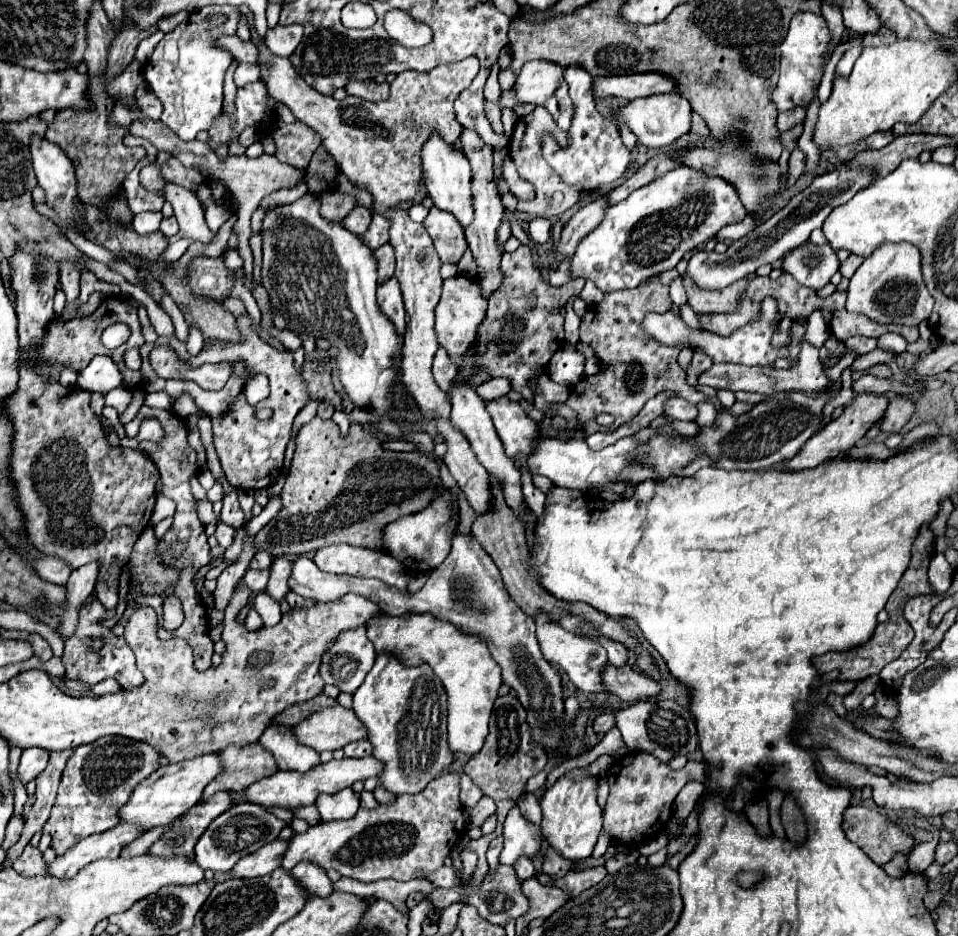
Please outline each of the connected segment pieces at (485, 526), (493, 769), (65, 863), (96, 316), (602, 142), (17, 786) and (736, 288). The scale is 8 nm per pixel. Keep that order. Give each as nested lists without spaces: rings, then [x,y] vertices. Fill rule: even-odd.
[[[490,476],[490,490],[492,490],[492,504],[490,504],[490,514],[484,514],[484,516],[478,516],[472,524],[472,536],[484,546],[484,550],[492,556],[492,560],[496,562],[500,574],[502,574],[502,580],[506,584],[506,590],[510,592],[512,600],[530,616],[534,618],[534,614],[550,614],[550,622],[558,624],[566,614],[572,614],[572,616],[582,616],[582,620],[590,622],[594,628],[596,628],[596,636],[604,636],[604,638],[610,638],[610,640],[616,640],[620,644],[624,644],[628,650],[636,652],[636,664],[642,672],[646,672],[650,678],[654,680],[660,680],[660,670],[658,666],[652,662],[648,650],[638,642],[638,638],[634,638],[618,620],[614,618],[608,618],[604,614],[600,614],[598,610],[590,610],[588,604],[582,604],[582,602],[560,602],[556,600],[554,596],[550,596],[540,584],[538,580],[534,580],[532,576],[528,576],[528,548],[526,548],[526,530],[524,530],[524,522],[520,518],[514,516],[514,512],[510,510],[510,506],[506,504],[504,496],[502,496],[502,480]]]
[[[514,694],[498,698],[494,702],[494,710],[492,710],[492,716],[490,716],[490,734],[486,736],[484,748],[478,754],[474,754],[464,766],[464,774],[482,790],[482,794],[494,798],[496,818],[498,818],[498,826],[492,834],[483,835],[477,840],[471,840],[465,846],[469,850],[474,850],[479,857],[476,871],[472,877],[472,884],[480,884],[485,878],[489,870],[486,852],[490,842],[502,834],[502,824],[506,820],[506,814],[516,804],[516,800],[524,794],[524,786],[526,786],[528,778],[538,774],[546,766],[546,762],[548,762],[546,752],[540,746],[536,746],[534,740],[532,740],[530,726],[526,724],[524,706],[518,702],[518,698]]]
[[[120,822],[118,826],[114,826],[106,832],[92,834],[92,836],[80,840],[76,846],[66,850],[66,854],[56,856],[56,860],[46,866],[46,872],[56,878],[72,878],[94,860],[118,858],[120,850],[138,836],[140,836],[140,832],[134,826]]]
[[[122,298],[118,300],[102,300],[102,304],[96,308],[96,312],[88,318],[78,318],[78,320],[72,320],[72,322],[52,322],[48,326],[48,332],[46,332],[46,338],[44,338],[44,346],[38,350],[42,354],[42,358],[46,358],[50,364],[46,366],[46,370],[42,370],[46,376],[50,376],[52,380],[58,378],[60,370],[64,364],[70,364],[76,372],[84,370],[90,360],[94,358],[94,354],[104,354],[104,356],[110,356],[114,360],[114,364],[118,364],[120,368],[120,374],[126,382],[126,386],[138,386],[142,382],[142,374],[140,372],[132,372],[130,368],[124,366],[124,360],[122,360],[122,354],[128,350],[128,348],[134,348],[134,346],[142,346],[144,344],[144,336],[142,336],[142,328],[140,328],[140,320],[138,320],[138,310],[136,308],[130,308],[124,304]],[[112,322],[124,322],[130,326],[132,330],[132,336],[130,340],[124,344],[124,348],[116,348],[116,350],[108,350],[102,346],[100,342],[100,334],[104,332],[106,326],[110,326]]]
[[[568,66],[564,70],[564,80],[570,86],[570,98],[574,102],[574,120],[568,130],[568,146],[560,148],[552,136],[550,140],[542,136],[542,154],[560,154],[560,158],[564,158],[564,160],[558,160],[552,168],[558,172],[558,166],[560,166],[560,172],[562,172],[562,166],[564,168],[568,166],[568,172],[570,172],[568,178],[562,176],[566,184],[578,184],[584,190],[594,190],[602,184],[612,184],[626,172],[628,162],[630,162],[630,150],[622,144],[618,128],[610,120],[598,114],[594,106],[594,96],[592,96],[590,74],[586,74],[582,66]]]
[[[16,778],[16,782],[14,782],[14,798],[16,798],[16,808],[14,808],[14,812],[20,814],[22,808],[24,808],[26,798],[28,798],[28,794],[26,794],[26,786],[20,782],[20,778]]]
[[[682,278],[682,284],[688,294],[688,304],[692,306],[692,310],[696,314],[704,314],[704,312],[714,314],[714,312],[734,310],[748,280],[742,278],[742,280],[734,282],[734,286],[726,286],[726,290],[702,290],[702,288],[694,286],[694,280],[690,280],[690,278]]]

